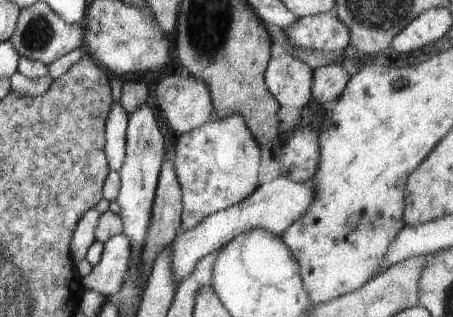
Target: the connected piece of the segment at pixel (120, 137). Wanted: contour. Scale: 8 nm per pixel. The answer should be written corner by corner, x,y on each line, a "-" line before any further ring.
112,100
105,122
105,158
110,170
119,172
126,157
126,130
129,112
121,102

